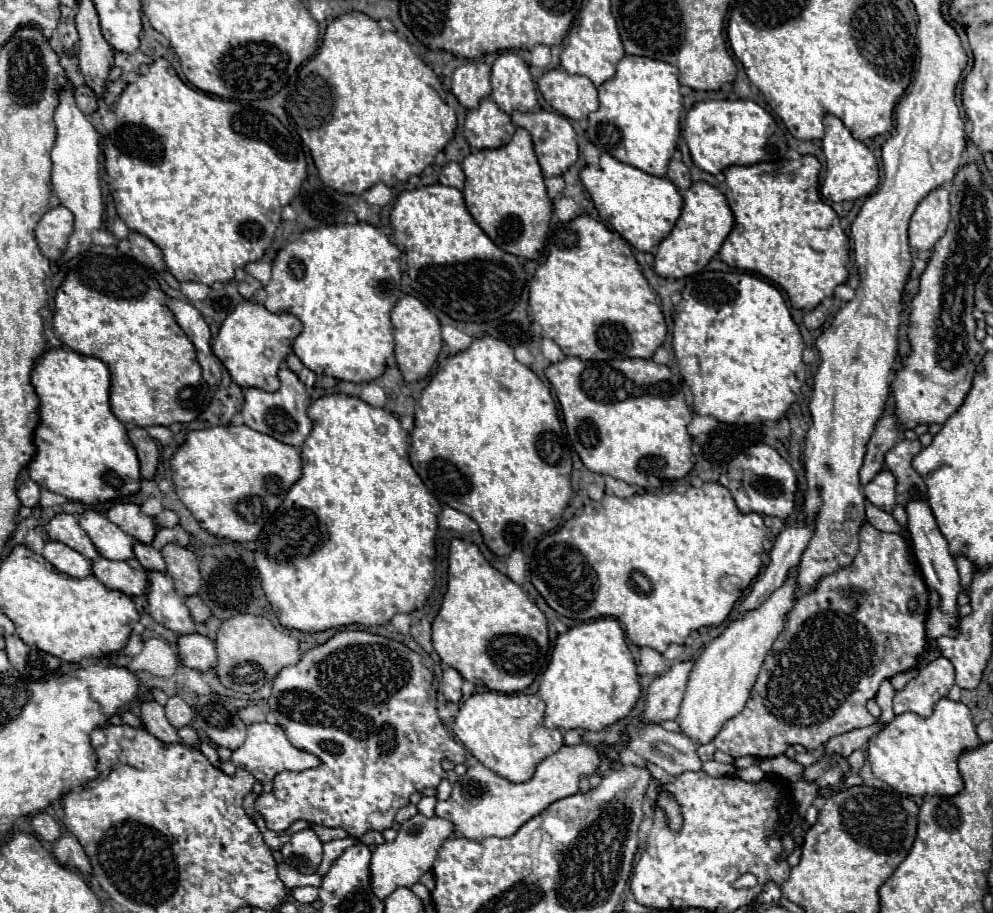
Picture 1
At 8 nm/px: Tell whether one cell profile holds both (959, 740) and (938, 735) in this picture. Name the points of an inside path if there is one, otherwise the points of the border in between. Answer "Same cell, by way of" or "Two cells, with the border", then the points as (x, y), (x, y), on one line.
Same cell, by way of (947, 746)

